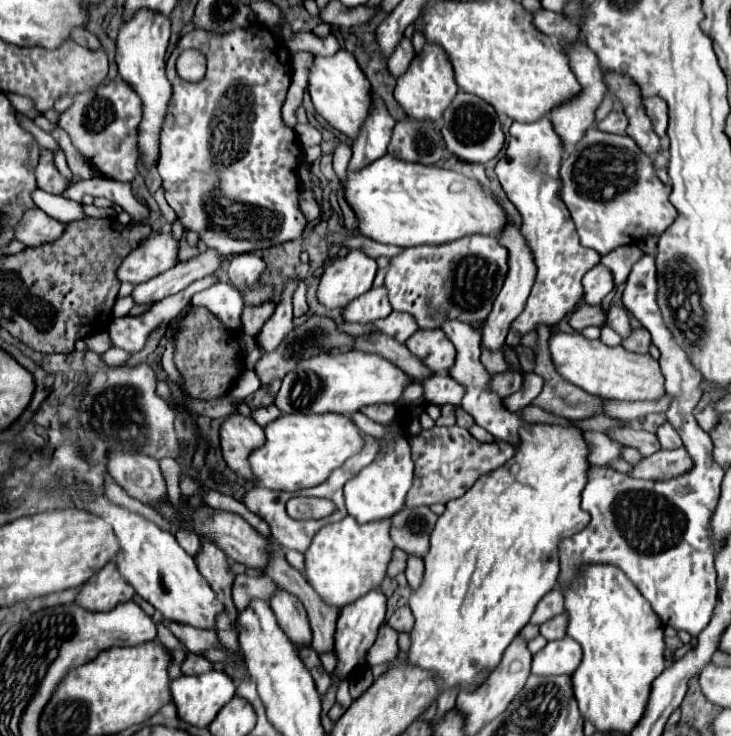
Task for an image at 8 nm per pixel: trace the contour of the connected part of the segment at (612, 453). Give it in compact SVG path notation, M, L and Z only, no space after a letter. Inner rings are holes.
M596 431L590 433L588 445L592 447L590 449L590 463L592 465L610 465L614 459L618 459L622 455L622 449L624 449L622 443L610 439L604 433L596 433Z

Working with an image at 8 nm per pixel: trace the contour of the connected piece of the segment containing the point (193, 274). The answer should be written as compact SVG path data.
M206 249L204 253L198 253L196 257L182 261L176 267L150 279L150 283L136 285L136 289L132 291L132 297L136 303L160 301L168 295L174 295L186 289L196 279L202 279L204 275L214 273L216 269L220 269L220 265L222 265L220 253L216 249Z

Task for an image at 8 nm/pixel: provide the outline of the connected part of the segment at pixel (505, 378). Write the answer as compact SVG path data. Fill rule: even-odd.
M504 371L498 375L492 375L490 383L488 383L490 391L496 393L498 397L508 397L512 393L516 393L522 385L522 375L516 371Z

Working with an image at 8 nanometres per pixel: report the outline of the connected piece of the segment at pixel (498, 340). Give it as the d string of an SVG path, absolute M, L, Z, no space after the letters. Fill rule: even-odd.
M514 225L506 227L506 233L502 233L500 243L510 251L510 271L508 271L508 277L504 281L504 287L502 287L500 295L494 301L494 309L488 315L488 319L484 323L484 329L482 329L482 345L486 345L488 349L494 349L494 351L498 351L504 345L510 323L520 315L522 307L526 305L526 299L530 295L530 287L534 283L534 271L536 271L530 249L526 247L526 241L524 241L522 233Z

